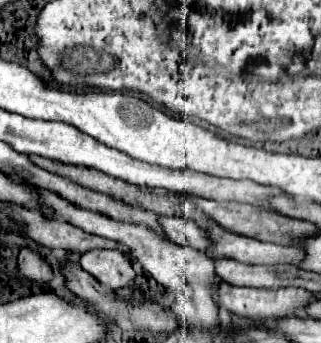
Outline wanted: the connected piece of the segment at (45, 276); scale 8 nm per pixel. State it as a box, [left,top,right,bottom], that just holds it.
[18,247,52,283]

